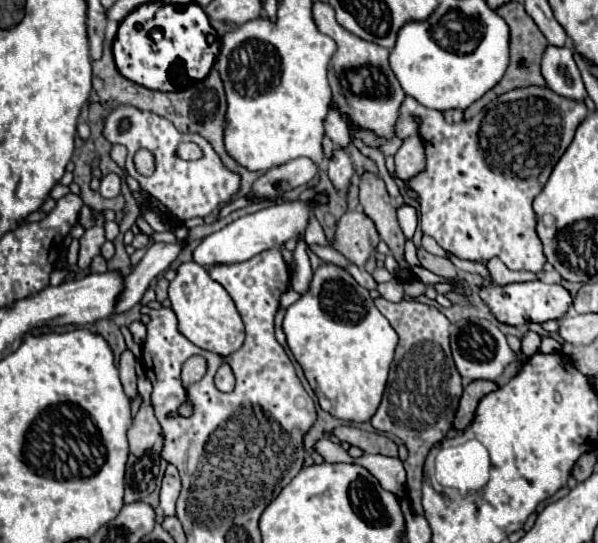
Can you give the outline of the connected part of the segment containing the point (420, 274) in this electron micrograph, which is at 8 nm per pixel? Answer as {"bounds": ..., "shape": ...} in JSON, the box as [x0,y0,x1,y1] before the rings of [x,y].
{"bounds":[413,266,445,284],"shape":[[[415,266],[413,268],[413,274],[423,282],[423,284],[435,284],[435,282],[445,282],[443,278],[439,278],[439,276],[435,276],[433,272],[429,272],[427,268],[423,268],[423,266]]]}

